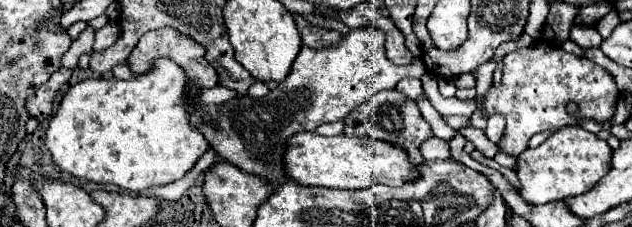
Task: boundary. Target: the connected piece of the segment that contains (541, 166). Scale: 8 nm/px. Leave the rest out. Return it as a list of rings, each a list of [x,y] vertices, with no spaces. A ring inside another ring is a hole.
[[[579,125],[563,127],[547,137],[539,147],[527,149],[517,157],[517,179],[521,183],[521,197],[533,205],[551,203],[567,199],[569,195],[581,195],[605,175],[605,167],[609,167],[609,159],[613,157],[607,141],[599,139],[595,133],[585,131]]]

